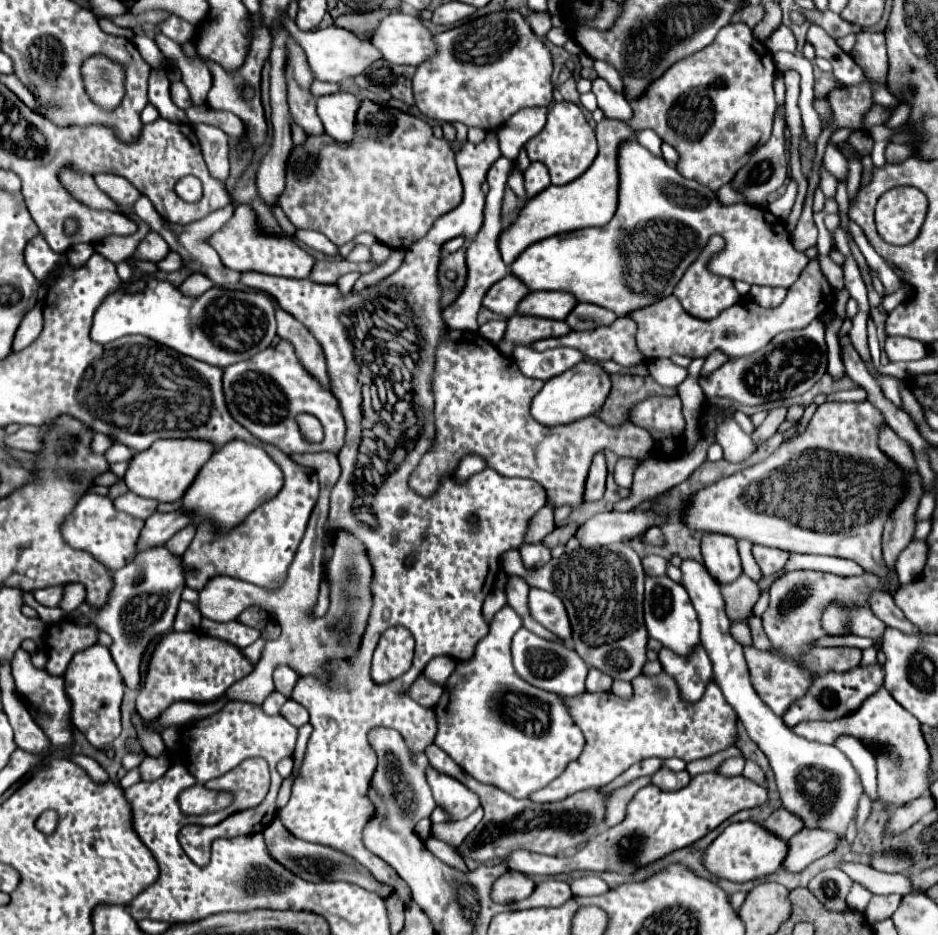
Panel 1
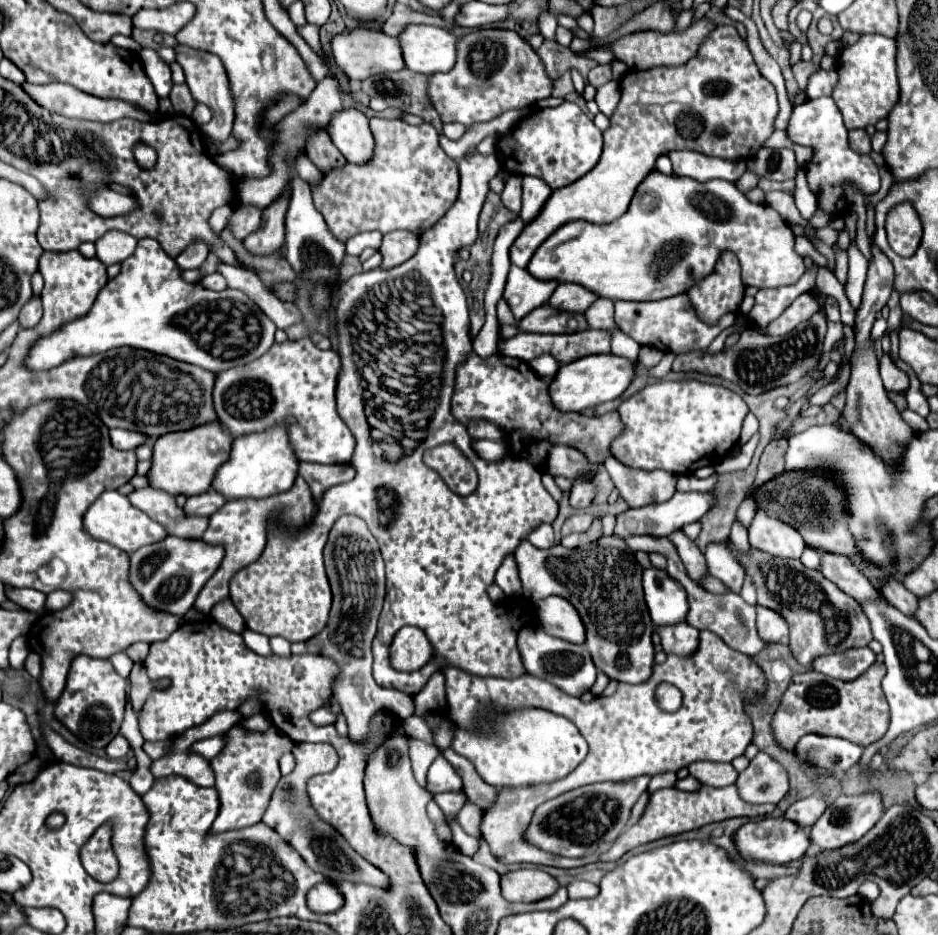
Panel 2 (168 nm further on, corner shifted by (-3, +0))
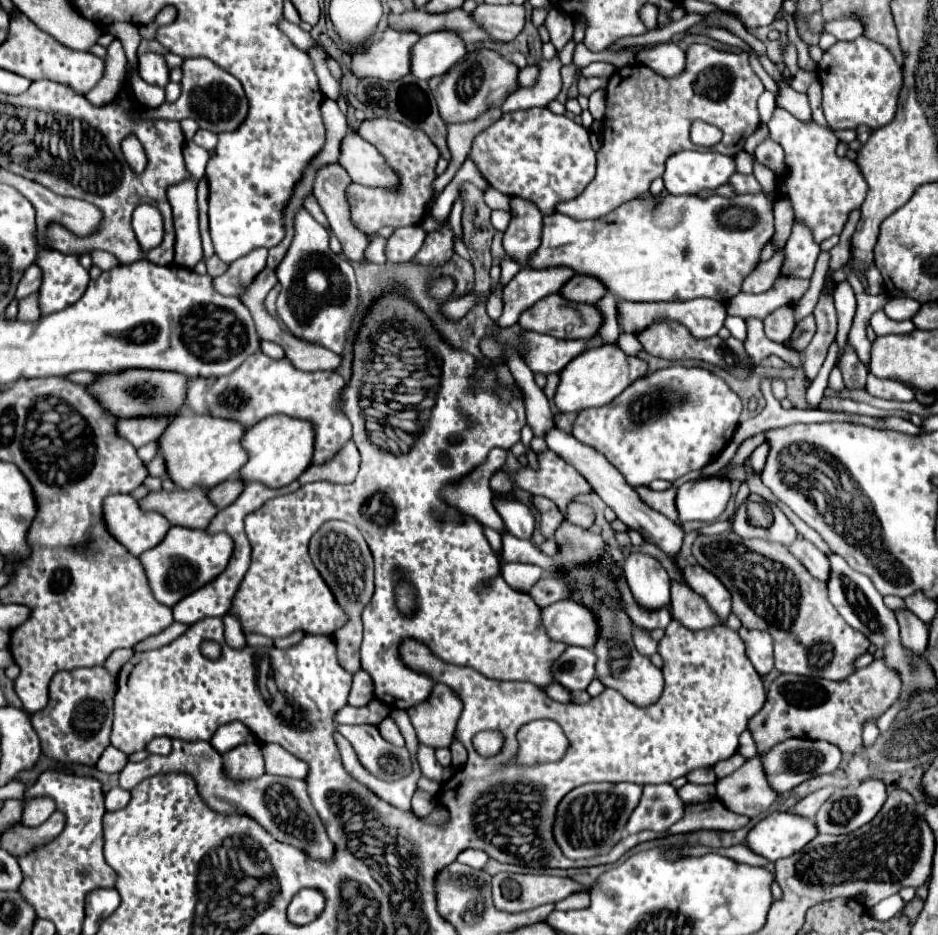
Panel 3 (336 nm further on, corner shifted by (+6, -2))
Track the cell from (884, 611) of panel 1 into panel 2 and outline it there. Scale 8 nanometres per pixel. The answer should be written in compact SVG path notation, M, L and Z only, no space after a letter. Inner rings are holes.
M821 551L821 573L857 601L867 601L869 597L879 595L877 589L873 589L873 585L863 577L863 573L857 571L857 567L845 555Z

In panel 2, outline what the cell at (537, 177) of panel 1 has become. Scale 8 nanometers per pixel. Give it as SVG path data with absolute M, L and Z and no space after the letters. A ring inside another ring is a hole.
M523 177L523 207L521 207L519 219L525 225L531 223L541 213L549 195L551 195L549 185L545 185L543 181L537 181L535 177Z

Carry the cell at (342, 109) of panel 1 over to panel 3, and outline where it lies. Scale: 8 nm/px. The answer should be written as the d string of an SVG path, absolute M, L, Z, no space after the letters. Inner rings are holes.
M348 131L340 145L338 163L348 171L350 179L368 187L394 187L396 173L386 165L376 147L364 141L356 131Z

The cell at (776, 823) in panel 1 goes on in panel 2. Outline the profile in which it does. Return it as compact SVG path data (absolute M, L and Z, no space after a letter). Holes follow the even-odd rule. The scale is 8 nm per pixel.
M813 795L813 797L807 797L807 799L801 799L801 801L793 803L793 805L787 809L785 817L787 817L787 819L793 819L793 821L799 823L801 827L809 829L809 827L821 817L821 813L825 811L827 805L829 805L827 797Z

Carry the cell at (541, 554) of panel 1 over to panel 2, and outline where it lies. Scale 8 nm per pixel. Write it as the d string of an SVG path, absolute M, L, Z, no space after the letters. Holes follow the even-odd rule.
M541 523L537 529L533 529L529 533L527 541L533 543L535 547L539 547L539 549L547 549L547 547L555 545L555 541L553 541L553 527L549 523Z

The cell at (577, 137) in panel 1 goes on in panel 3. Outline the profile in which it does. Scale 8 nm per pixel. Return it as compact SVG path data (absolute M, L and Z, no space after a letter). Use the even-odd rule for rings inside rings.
M538 107L504 113L474 139L470 157L494 189L530 199L544 215L552 215L556 203L574 199L596 171L596 153L590 145L588 129L566 115L554 115Z

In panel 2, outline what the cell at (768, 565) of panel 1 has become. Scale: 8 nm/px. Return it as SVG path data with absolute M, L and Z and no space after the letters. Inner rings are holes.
M763 509L755 513L749 525L749 543L761 551L773 553L775 557L789 559L799 559L805 549L805 541L797 529L769 517Z

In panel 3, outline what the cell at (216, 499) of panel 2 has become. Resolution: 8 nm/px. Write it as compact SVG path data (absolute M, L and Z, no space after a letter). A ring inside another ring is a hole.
M236 479L236 481L224 481L224 483L208 489L208 499L212 501L214 507L224 509L224 507L228 507L232 501L236 501L236 497L240 495L242 487L244 487L244 483L238 481L238 479Z

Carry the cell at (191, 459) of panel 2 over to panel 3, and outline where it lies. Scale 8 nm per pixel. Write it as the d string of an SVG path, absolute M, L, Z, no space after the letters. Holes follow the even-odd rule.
M178 415L158 439L158 449L166 461L168 477L180 489L212 489L214 485L234 477L246 463L248 455L240 447L244 427L226 419L212 419L208 415Z

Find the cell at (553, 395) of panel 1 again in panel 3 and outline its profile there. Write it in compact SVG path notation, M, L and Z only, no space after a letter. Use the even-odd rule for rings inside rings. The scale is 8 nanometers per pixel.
M594 347L572 359L564 371L560 371L560 383L554 395L558 411L572 413L588 407L600 407L616 399L628 385L646 375L646 363L638 357L626 355L620 347Z

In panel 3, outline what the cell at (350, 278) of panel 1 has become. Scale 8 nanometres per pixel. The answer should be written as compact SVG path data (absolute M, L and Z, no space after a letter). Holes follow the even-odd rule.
M376 237L376 239L368 245L368 249L364 251L364 255L366 255L364 261L366 261L366 263L378 263L378 265L386 263L384 245L386 245L386 239L384 239L384 237Z

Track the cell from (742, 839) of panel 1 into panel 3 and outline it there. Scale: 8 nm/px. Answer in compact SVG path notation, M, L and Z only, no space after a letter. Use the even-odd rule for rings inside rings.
M770 813L750 829L746 845L756 855L766 857L768 861L778 861L800 851L812 837L816 837L816 833L814 821L810 819L794 813Z

